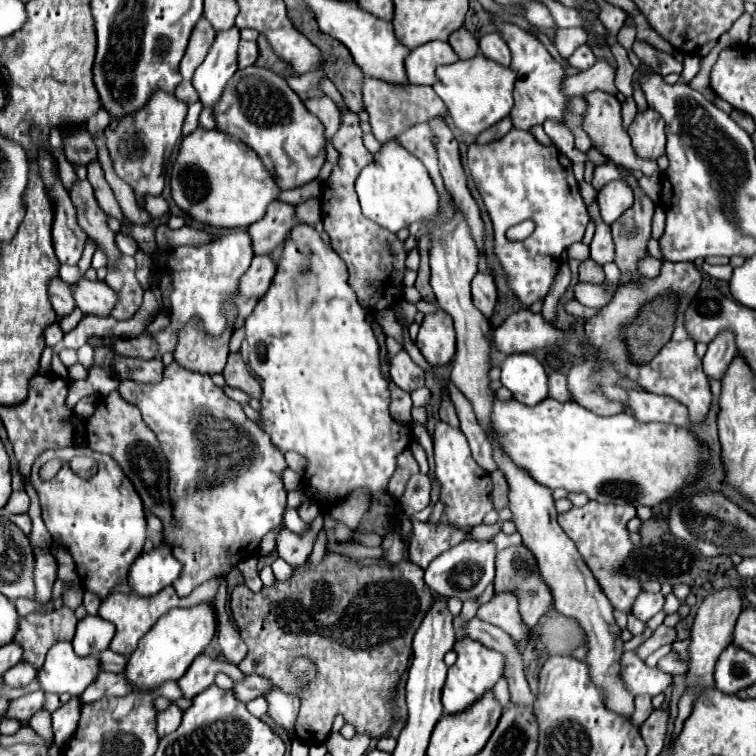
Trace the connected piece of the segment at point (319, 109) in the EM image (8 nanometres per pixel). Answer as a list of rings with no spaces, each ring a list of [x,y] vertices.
[[[324,95],[324,97],[316,97],[316,99],[306,99],[304,105],[306,105],[306,109],[310,113],[314,113],[322,121],[322,125],[326,129],[324,131],[326,133],[326,139],[330,141],[330,137],[336,135],[336,131],[340,127],[340,111],[334,105],[334,101]]]

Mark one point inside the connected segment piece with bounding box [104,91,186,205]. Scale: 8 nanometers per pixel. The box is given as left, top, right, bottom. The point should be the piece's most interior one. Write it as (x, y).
(138, 145)

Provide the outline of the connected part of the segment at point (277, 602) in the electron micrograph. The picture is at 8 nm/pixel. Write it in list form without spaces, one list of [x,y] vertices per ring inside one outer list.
[[[326,553],[320,565],[306,563],[304,567],[294,569],[294,577],[288,583],[276,581],[272,587],[262,589],[260,593],[252,593],[246,585],[234,587],[230,595],[230,609],[240,629],[240,637],[248,645],[248,655],[238,665],[240,671],[284,683],[284,667],[288,661],[292,657],[306,655],[316,663],[318,675],[310,683],[308,691],[300,695],[302,705],[294,735],[306,745],[324,743],[330,735],[336,713],[344,715],[344,719],[352,723],[360,735],[366,733],[374,739],[384,735],[390,727],[396,685],[412,657],[412,637],[434,603],[434,595],[428,591],[422,577],[424,569],[416,567],[412,561],[390,565],[384,559],[362,559],[358,567],[358,561],[350,557],[344,557],[342,561],[342,555]]]

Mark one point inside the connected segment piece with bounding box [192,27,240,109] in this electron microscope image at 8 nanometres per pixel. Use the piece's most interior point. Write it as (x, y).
(210, 78)

